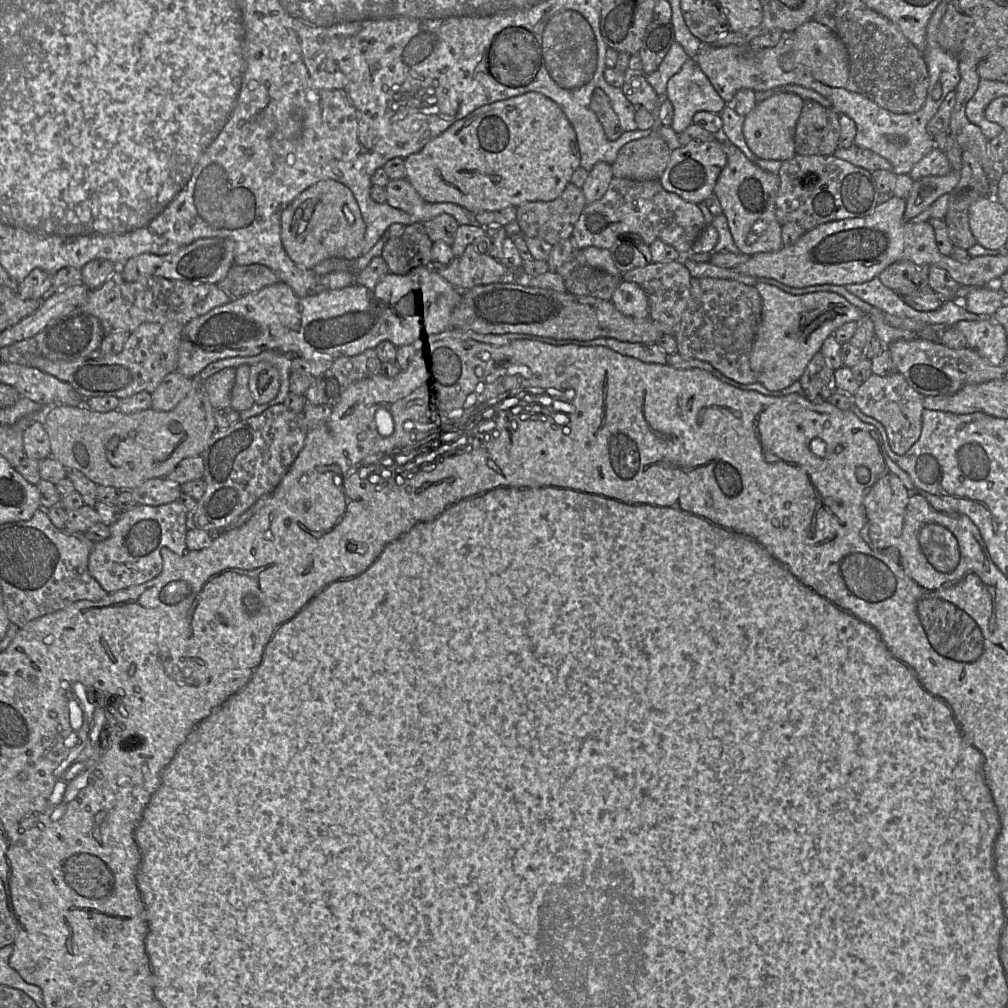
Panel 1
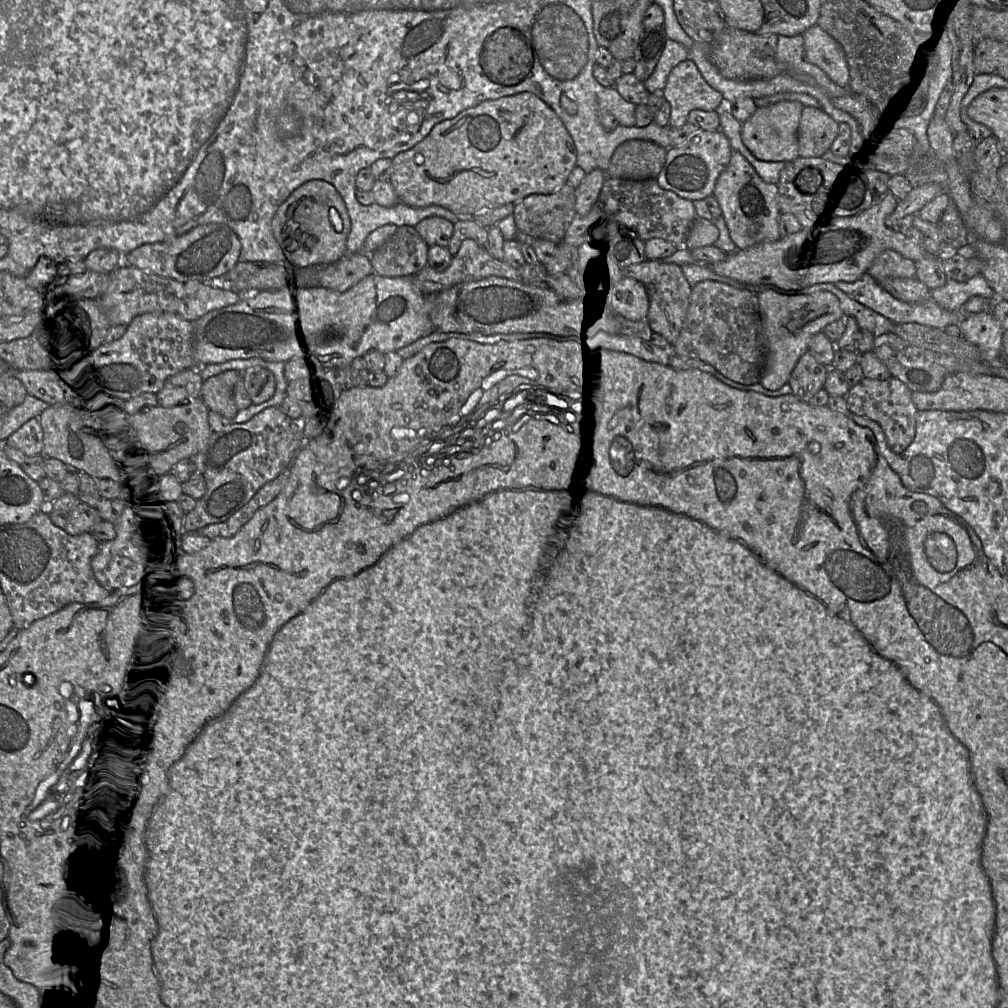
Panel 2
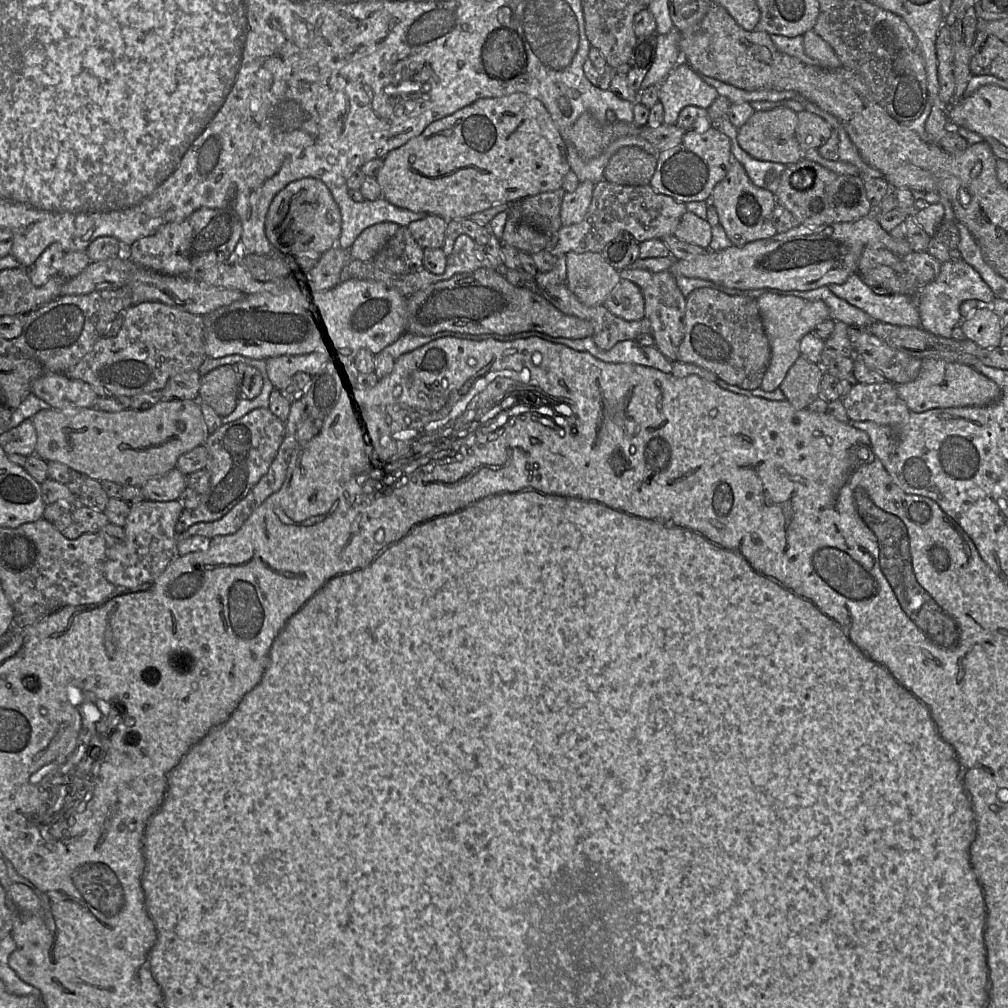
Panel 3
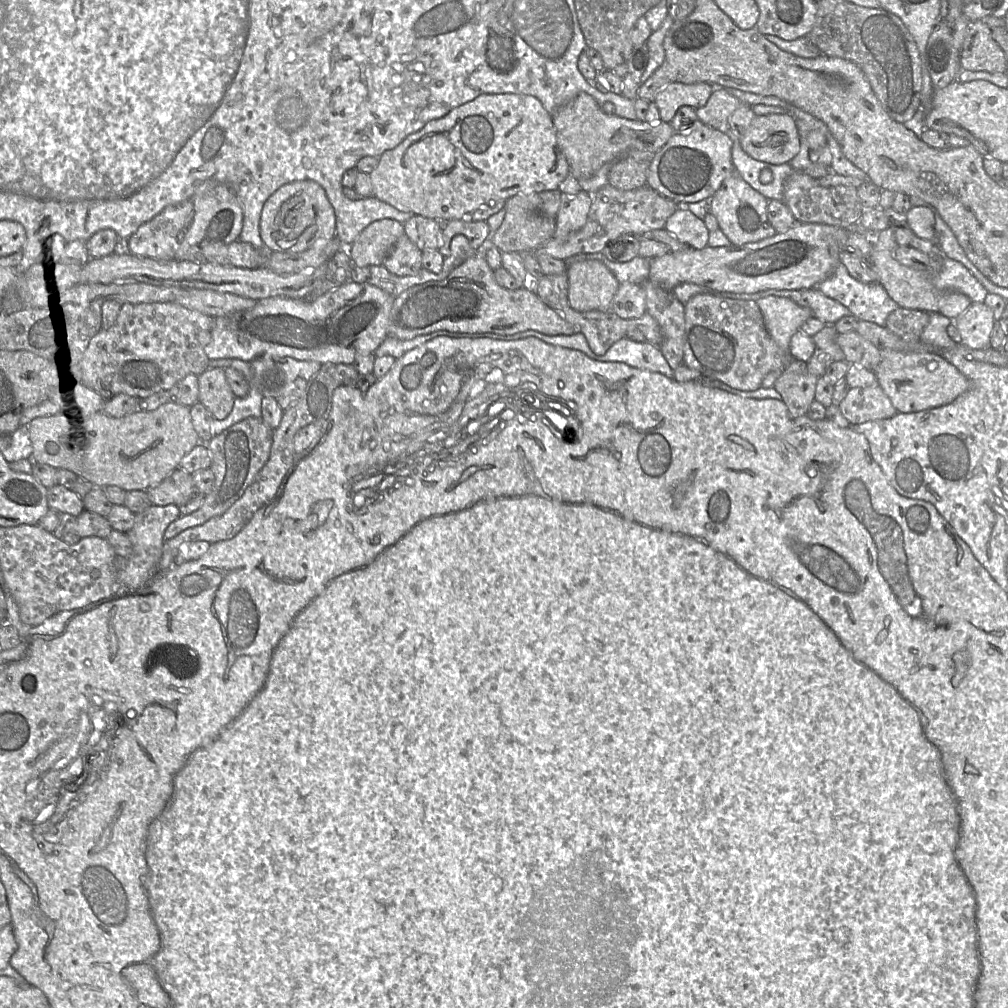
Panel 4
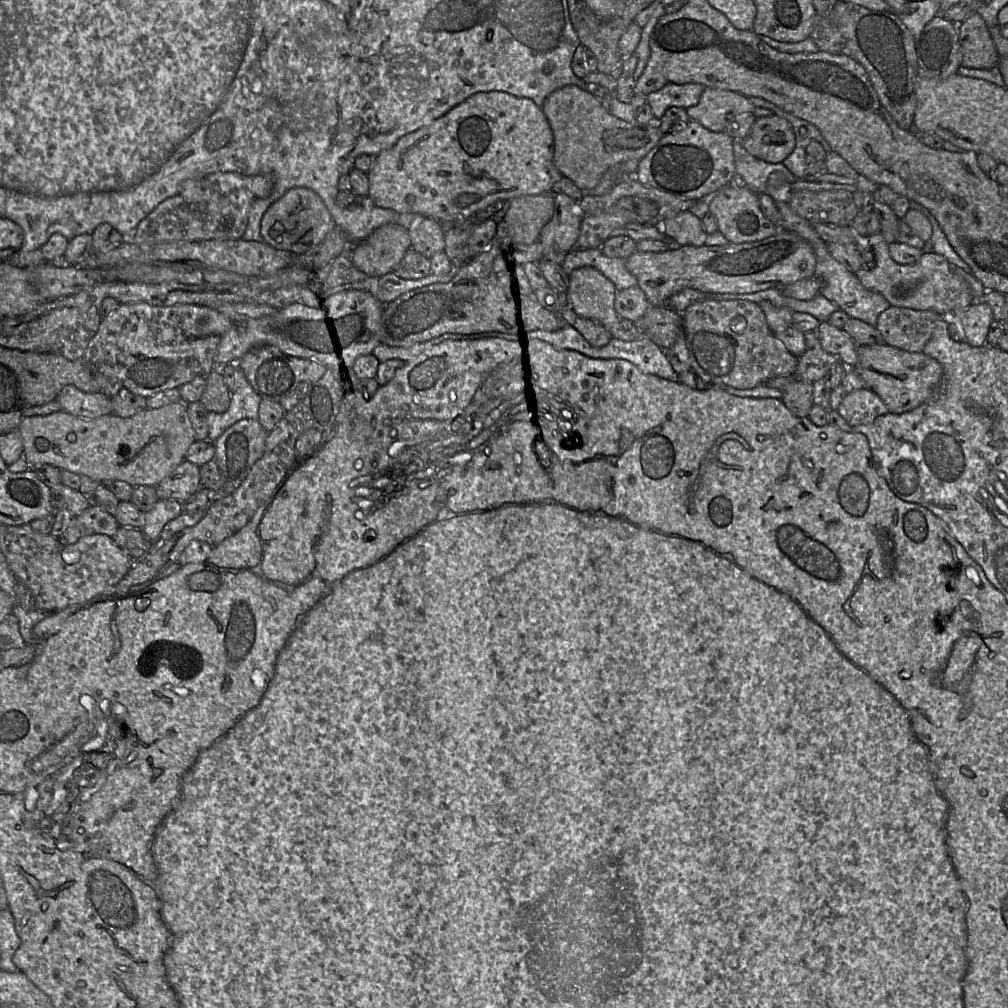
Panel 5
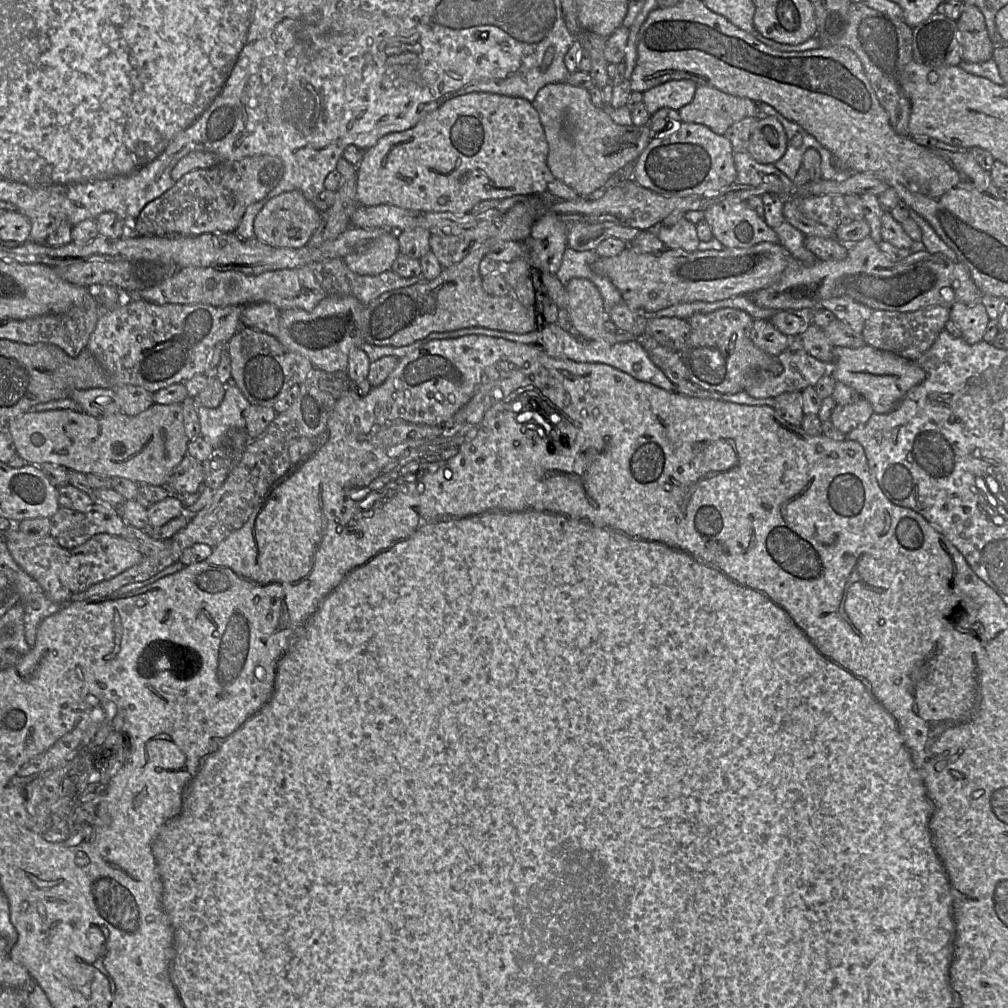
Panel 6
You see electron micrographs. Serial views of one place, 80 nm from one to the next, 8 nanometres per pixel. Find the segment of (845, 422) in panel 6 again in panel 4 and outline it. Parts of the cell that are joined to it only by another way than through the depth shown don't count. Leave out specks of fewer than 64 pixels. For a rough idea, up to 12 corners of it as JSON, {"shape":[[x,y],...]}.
{"shape":[[881,386],[850,388],[839,409],[851,425],[898,413]]}

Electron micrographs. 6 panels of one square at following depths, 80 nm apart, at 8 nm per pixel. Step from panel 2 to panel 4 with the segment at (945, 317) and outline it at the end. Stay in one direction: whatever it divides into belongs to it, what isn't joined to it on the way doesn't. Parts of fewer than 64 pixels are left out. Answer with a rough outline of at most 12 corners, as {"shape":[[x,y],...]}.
{"shape":[[841,263],[817,288],[859,321],[885,326],[900,307]]}

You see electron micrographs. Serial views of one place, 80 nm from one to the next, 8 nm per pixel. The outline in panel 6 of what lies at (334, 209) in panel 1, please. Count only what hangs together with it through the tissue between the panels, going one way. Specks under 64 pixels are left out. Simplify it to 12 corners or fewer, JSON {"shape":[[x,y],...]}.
{"shape":[[301,192],[269,201],[254,221],[271,248],[306,247],[322,214]]}

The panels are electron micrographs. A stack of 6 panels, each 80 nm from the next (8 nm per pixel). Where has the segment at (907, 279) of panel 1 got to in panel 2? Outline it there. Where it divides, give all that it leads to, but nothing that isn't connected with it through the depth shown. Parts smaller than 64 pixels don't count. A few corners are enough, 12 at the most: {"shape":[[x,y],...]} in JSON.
{"shape":[[886,250],[867,274],[888,277],[916,278],[915,262]]}

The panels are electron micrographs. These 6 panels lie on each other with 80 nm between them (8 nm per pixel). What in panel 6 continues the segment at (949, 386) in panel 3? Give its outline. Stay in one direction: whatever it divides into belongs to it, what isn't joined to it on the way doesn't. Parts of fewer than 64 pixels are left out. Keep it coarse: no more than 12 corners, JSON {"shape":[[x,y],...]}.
{"shape":[[867,344],[834,346],[830,372],[875,413],[926,378],[916,361]]}

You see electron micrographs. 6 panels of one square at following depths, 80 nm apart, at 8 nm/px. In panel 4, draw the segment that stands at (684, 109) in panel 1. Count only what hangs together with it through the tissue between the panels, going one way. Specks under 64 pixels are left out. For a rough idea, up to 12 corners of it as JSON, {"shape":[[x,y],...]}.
{"shape":[[672,82],[655,97],[660,121],[670,123],[682,106],[703,107],[709,83]]}

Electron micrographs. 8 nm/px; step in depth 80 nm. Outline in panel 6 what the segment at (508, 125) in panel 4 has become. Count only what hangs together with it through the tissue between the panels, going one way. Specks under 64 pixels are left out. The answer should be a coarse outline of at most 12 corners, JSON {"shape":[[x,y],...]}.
{"shape":[[474,92],[382,137],[359,206],[548,195],[532,103]]}

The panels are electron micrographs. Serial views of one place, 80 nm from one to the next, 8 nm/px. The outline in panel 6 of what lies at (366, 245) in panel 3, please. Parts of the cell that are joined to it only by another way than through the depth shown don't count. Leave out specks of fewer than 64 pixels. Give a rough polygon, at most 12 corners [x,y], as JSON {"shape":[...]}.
{"shape":[[382,232],[344,258],[360,276],[391,270],[399,256],[397,234]]}

